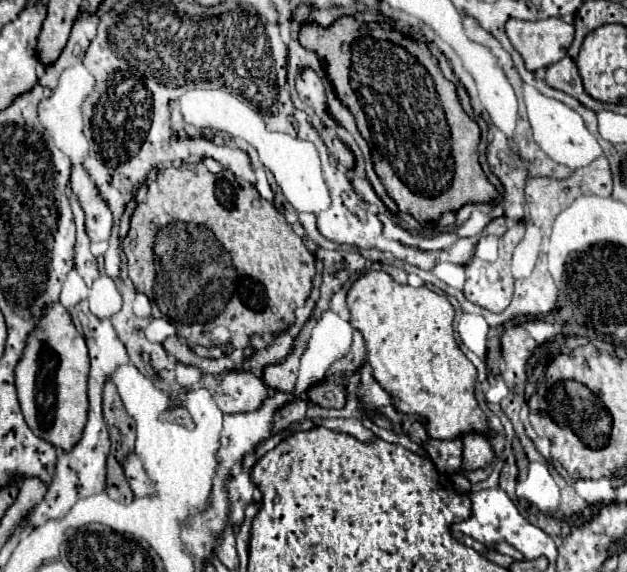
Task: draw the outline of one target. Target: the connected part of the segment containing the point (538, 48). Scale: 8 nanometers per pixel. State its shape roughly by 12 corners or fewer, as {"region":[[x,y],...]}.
{"region":[[562,18],[508,20],[530,72],[562,60],[574,26]]}

